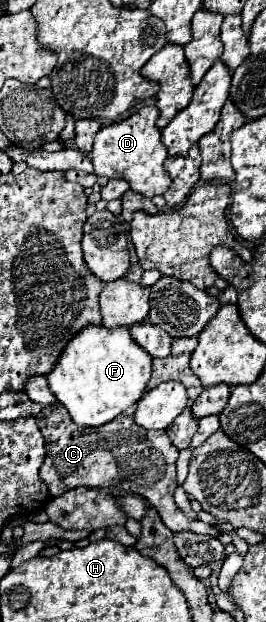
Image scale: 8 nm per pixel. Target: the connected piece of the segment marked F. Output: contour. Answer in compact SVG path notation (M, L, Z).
M88 325L66 343L64 351L60 353L60 359L56 359L52 371L46 375L46 381L54 397L66 407L76 425L98 427L112 421L116 415L120 415L126 407L136 403L146 393L150 369L152 369L152 357L134 339L130 339L128 327L110 329L104 325Z

